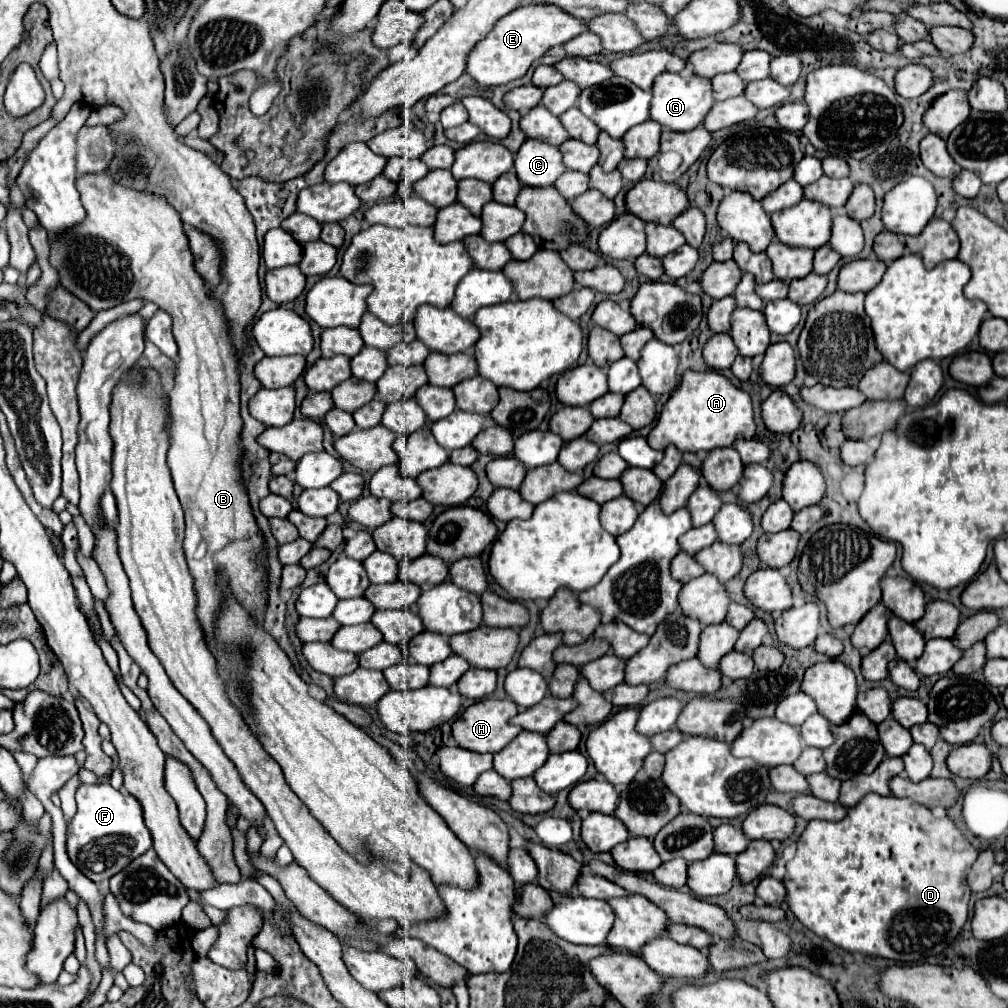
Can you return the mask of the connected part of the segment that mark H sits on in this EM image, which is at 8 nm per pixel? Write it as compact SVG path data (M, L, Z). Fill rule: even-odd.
M512 698L480 700L480 702L468 706L464 710L464 714L452 724L452 736L454 736L454 740L458 742L460 748L466 748L466 750L472 750L472 752L480 752L480 754L484 754L484 752L496 754L512 738L516 738L522 732L520 726L512 726L510 724L510 718L516 716L516 714L518 714L518 704Z

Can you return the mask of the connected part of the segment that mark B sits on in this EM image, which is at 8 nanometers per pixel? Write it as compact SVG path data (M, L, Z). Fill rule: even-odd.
M106 172L88 174L76 178L76 188L82 196L82 206L86 210L86 218L58 234L50 240L50 264L58 270L60 286L86 302L94 312L114 308L122 302L144 298L148 302L158 304L172 316L174 322L174 338L178 344L180 362L176 364L176 384L170 392L170 412L174 424L170 428L170 448L168 448L168 468L172 472L176 494L182 502L186 514L186 560L190 574L194 576L196 596L198 596L198 620L204 628L206 642L212 640L214 616L220 608L222 592L216 588L216 574L226 574L234 596L248 608L256 620L262 622L260 608L266 604L262 592L262 580L258 564L258 552L262 544L262 536L254 514L250 510L246 488L240 480L240 382L238 382L238 360L228 338L228 322L224 318L224 310L220 302L210 298L210 292L204 288L204 280L194 270L194 258L188 248L188 240L182 228L182 220L178 212L164 200L160 194L148 194L134 188L124 188L124 184L116 184L112 176Z

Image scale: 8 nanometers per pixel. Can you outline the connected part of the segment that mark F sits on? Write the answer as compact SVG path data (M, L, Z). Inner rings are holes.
M94 784L80 786L75 800L78 812L68 826L66 850L72 864L92 882L110 880L152 846L150 832L142 820L142 808L130 794L114 790L110 784Z

